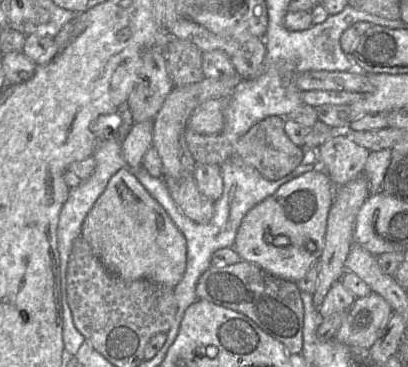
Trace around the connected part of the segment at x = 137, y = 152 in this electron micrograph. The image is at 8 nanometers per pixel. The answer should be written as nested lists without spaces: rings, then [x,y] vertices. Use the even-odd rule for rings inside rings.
[[[154,122],[136,123],[122,142],[122,155],[129,170],[142,166],[142,159],[152,147]]]

